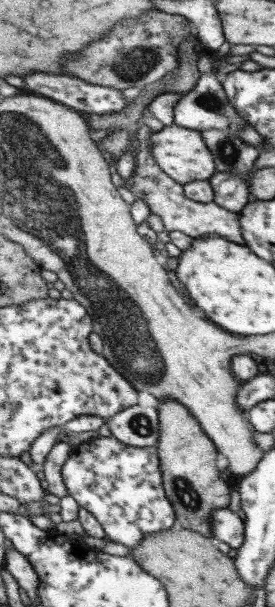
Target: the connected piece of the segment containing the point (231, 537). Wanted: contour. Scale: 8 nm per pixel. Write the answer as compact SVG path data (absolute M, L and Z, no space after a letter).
M229 509L213 510L209 516L211 537L215 542L225 542L229 548L239 548L244 539L243 522L239 516Z

